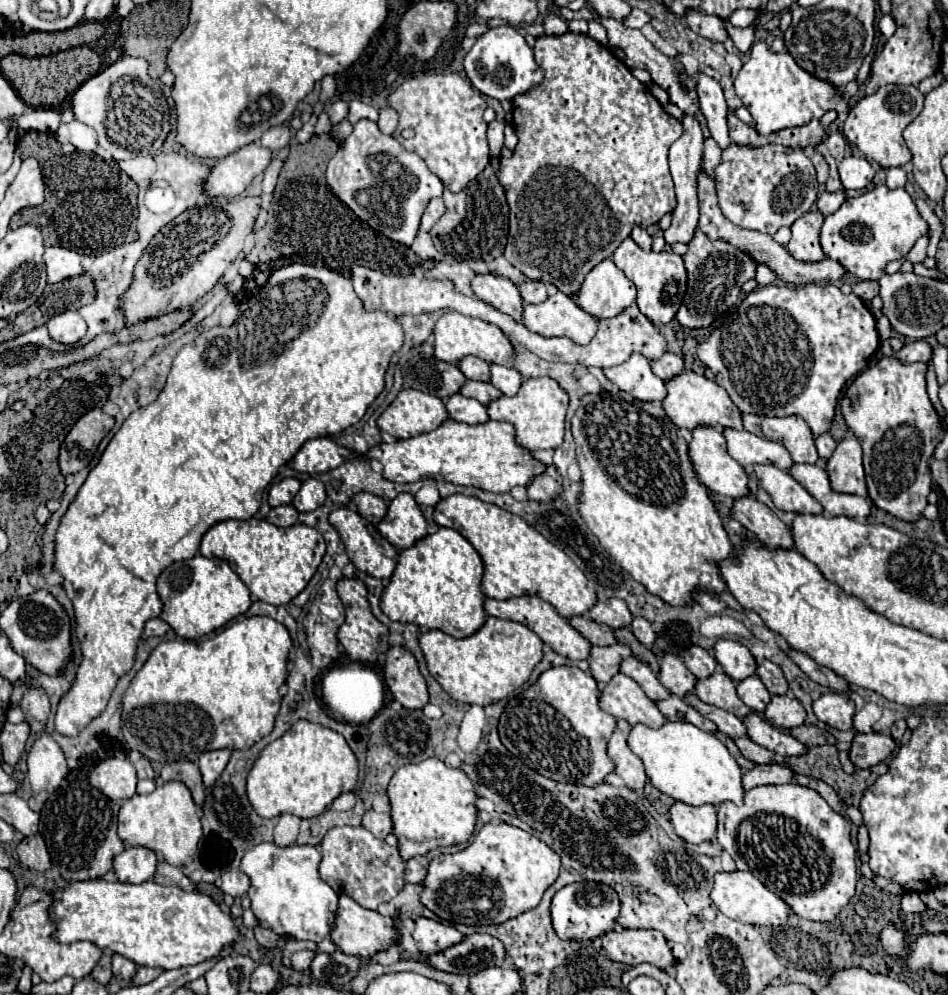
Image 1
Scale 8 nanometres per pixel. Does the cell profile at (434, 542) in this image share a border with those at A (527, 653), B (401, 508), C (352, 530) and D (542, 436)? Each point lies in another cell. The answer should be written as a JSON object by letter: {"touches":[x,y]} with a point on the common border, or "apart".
{"A":{"touches":[453,636]},"B":{"touches":[414,543]},"C":{"touches":[395,568]},"D":"apart"}

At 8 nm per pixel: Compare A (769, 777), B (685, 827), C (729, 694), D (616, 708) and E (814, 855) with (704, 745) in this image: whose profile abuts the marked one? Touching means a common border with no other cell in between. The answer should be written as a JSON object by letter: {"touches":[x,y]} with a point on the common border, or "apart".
{"A":{"touches":[742,781]},"B":{"touches":[696,805]},"C":"apart","D":{"touches":[648,725]},"E":{"touches":[734,802]}}

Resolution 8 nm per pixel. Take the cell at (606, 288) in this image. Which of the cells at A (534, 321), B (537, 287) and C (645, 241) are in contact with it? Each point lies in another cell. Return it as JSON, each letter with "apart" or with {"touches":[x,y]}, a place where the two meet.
{"A":{"touches":[584,310]},"B":"apart","C":"apart"}

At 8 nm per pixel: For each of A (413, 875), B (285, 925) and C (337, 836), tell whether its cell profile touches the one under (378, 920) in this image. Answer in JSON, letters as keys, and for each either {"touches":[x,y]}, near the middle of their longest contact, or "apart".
{"A":"apart","B":{"touches":[333,915]},"C":{"touches":[357,902]}}

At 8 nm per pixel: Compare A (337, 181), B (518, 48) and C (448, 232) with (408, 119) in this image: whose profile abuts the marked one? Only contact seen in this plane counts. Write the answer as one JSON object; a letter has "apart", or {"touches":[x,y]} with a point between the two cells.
{"A":{"touches":[420,158]},"B":{"touches":[475,87]},"C":{"touches":[469,182]}}

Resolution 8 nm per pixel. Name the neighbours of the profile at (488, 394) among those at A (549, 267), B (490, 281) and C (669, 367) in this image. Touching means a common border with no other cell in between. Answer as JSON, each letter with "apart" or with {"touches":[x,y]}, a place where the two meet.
{"A":"apart","B":"apart","C":"apart"}

